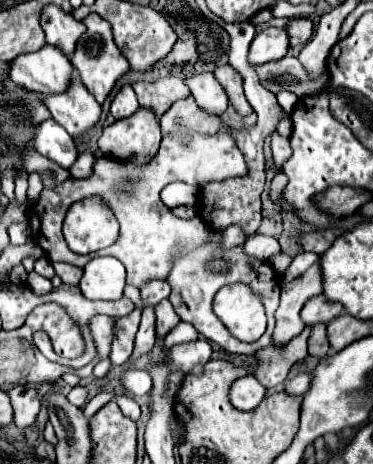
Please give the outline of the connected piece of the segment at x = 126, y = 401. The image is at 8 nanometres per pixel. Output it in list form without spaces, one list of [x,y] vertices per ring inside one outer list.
[[[117,395],[115,401],[117,401],[121,413],[125,413],[125,417],[129,417],[129,419],[133,419],[133,421],[139,419],[139,413],[141,413],[141,411],[139,411],[139,405],[137,405],[129,395]]]

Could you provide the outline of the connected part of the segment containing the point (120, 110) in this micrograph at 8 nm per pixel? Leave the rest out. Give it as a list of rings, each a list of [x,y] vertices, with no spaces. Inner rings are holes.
[[[125,85],[113,99],[111,103],[111,115],[115,119],[125,119],[125,117],[131,117],[135,111],[139,109],[139,103],[137,103],[137,95],[133,91],[131,85]]]

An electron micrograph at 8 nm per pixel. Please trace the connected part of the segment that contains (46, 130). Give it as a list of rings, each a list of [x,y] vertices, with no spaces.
[[[53,119],[37,127],[35,149],[65,169],[69,169],[75,163],[75,157],[79,157],[73,137],[63,127],[59,127]]]

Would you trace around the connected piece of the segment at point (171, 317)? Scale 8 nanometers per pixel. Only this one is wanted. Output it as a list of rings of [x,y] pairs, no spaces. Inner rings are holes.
[[[163,299],[157,304],[155,313],[157,313],[157,337],[165,337],[181,321],[168,299]]]

